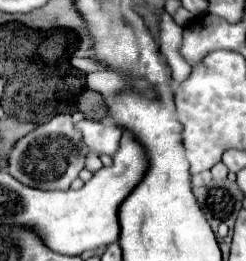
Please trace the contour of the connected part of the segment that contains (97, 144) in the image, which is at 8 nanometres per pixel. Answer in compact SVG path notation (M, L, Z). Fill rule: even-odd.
M81 120L75 124L75 128L81 132L87 148L93 150L95 154L113 156L119 150L121 130L111 124L95 122L95 120Z

